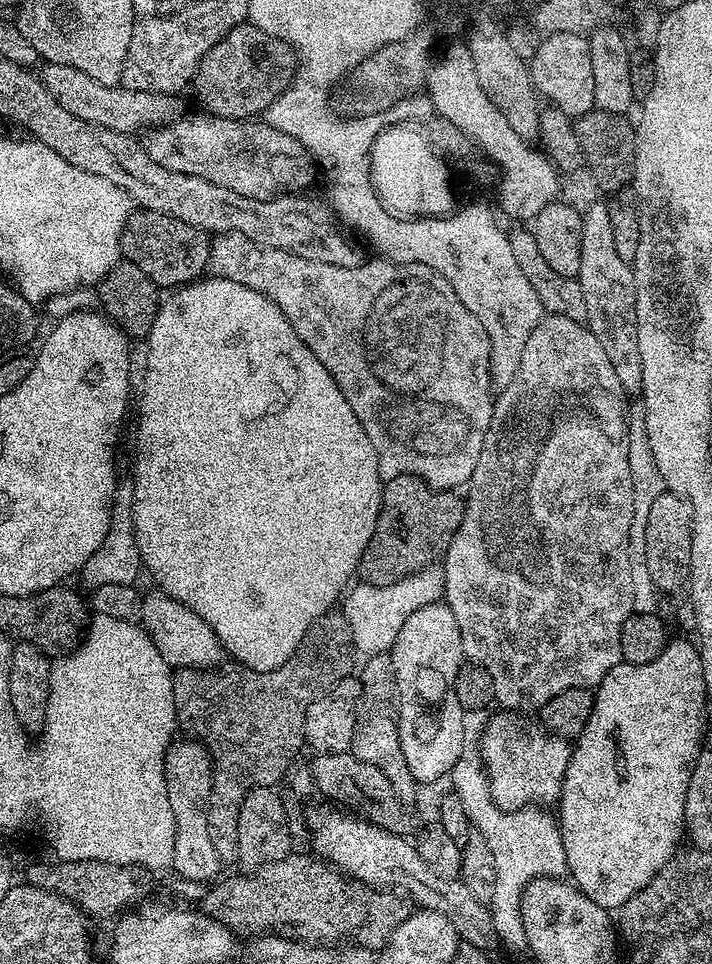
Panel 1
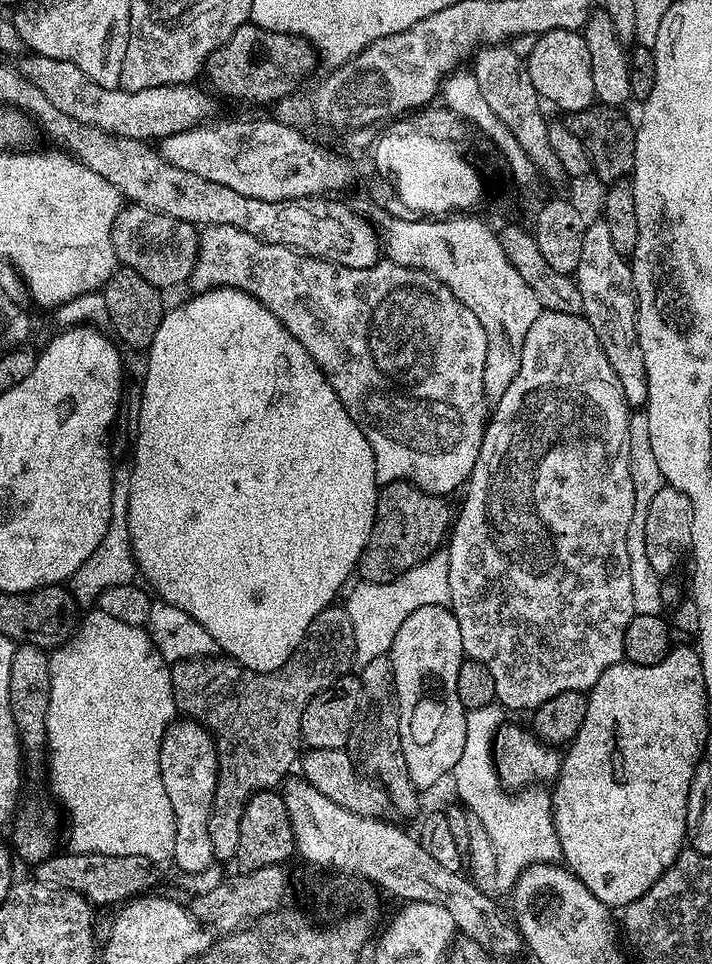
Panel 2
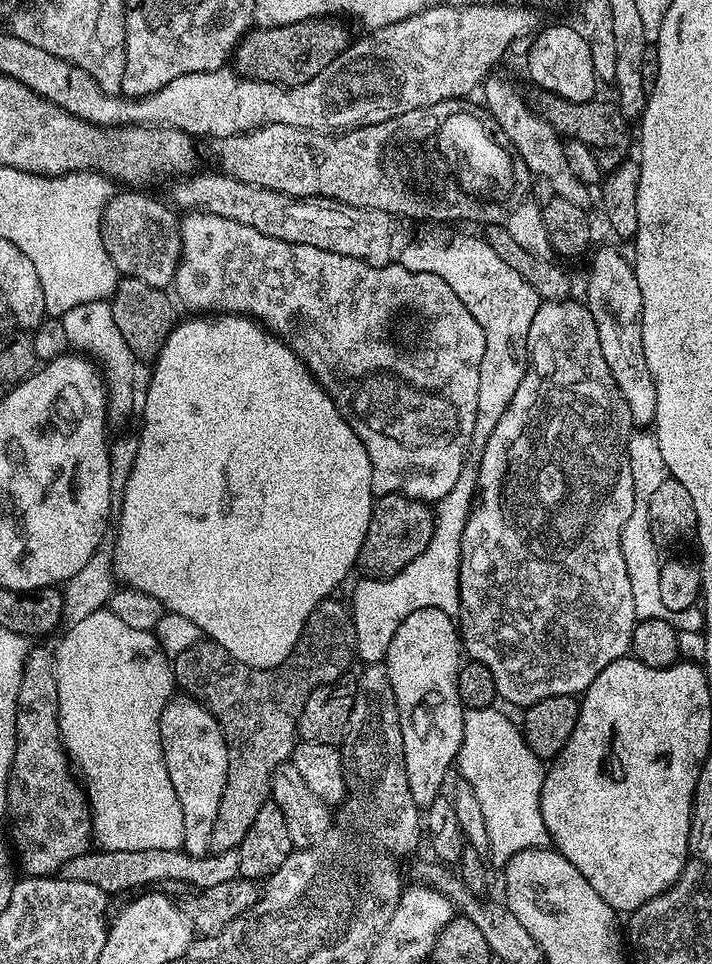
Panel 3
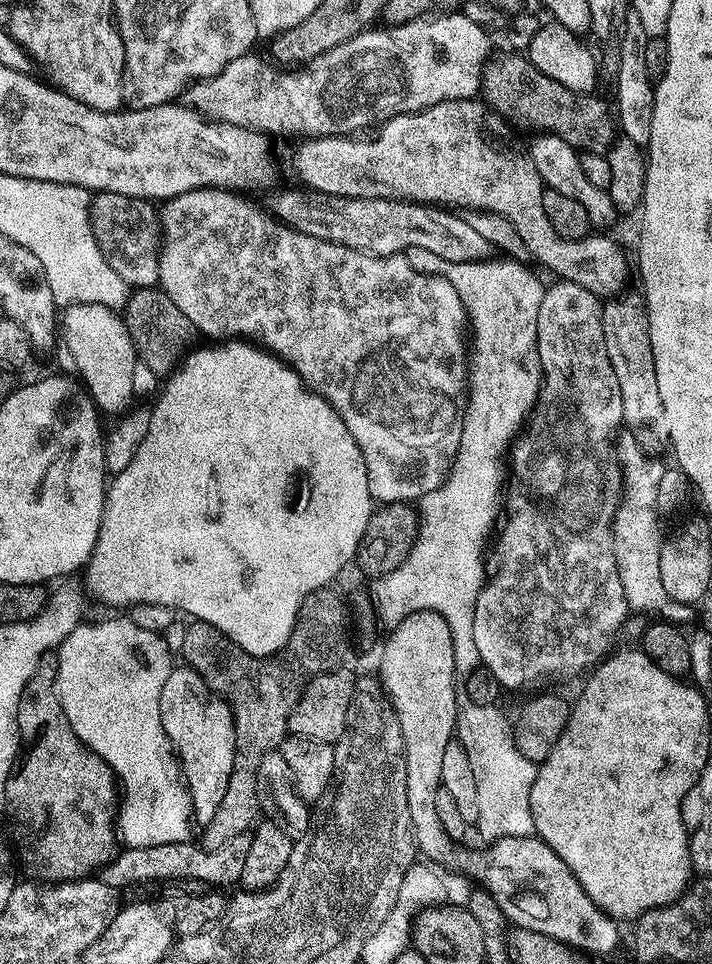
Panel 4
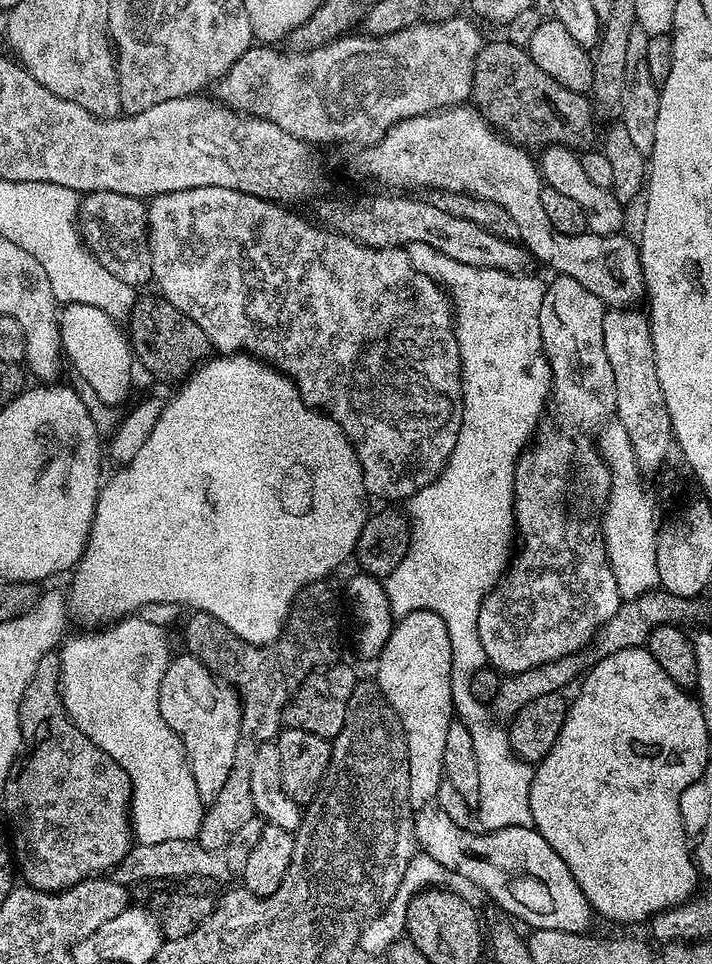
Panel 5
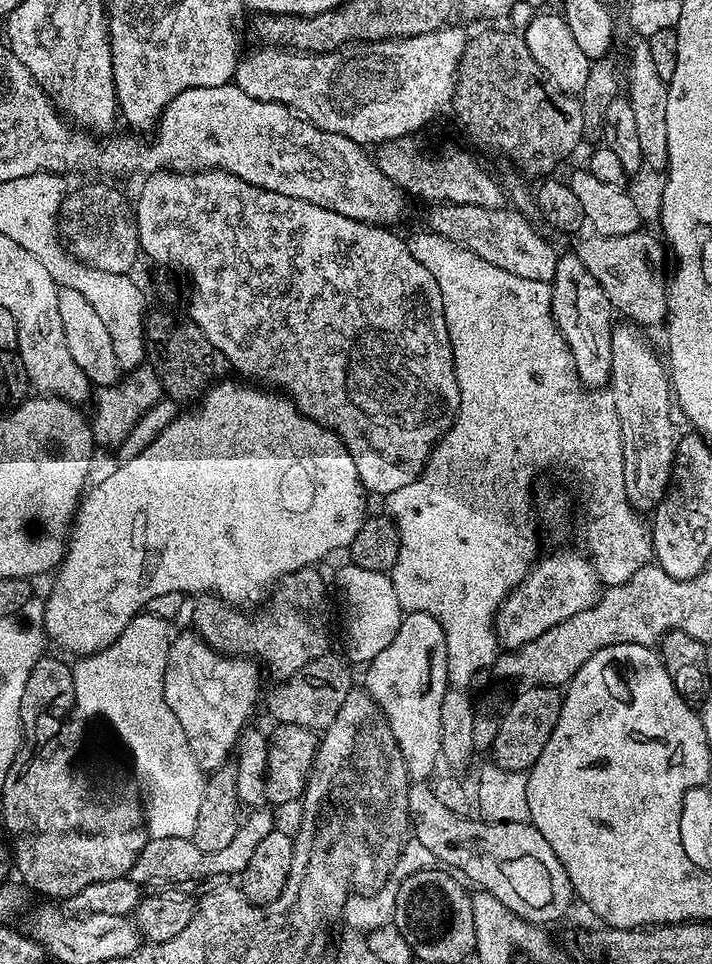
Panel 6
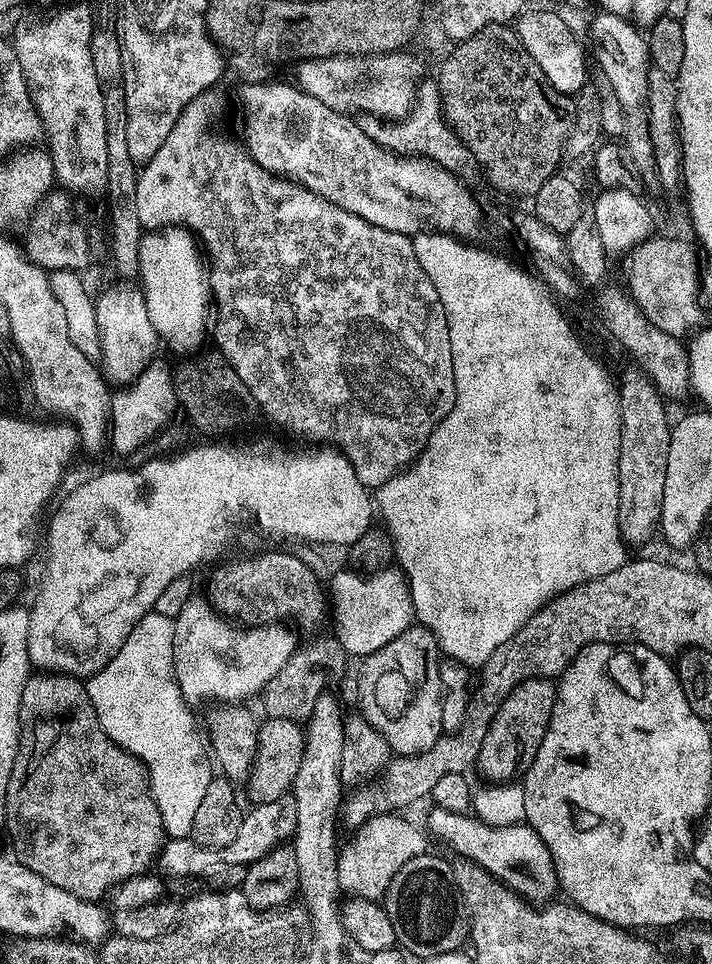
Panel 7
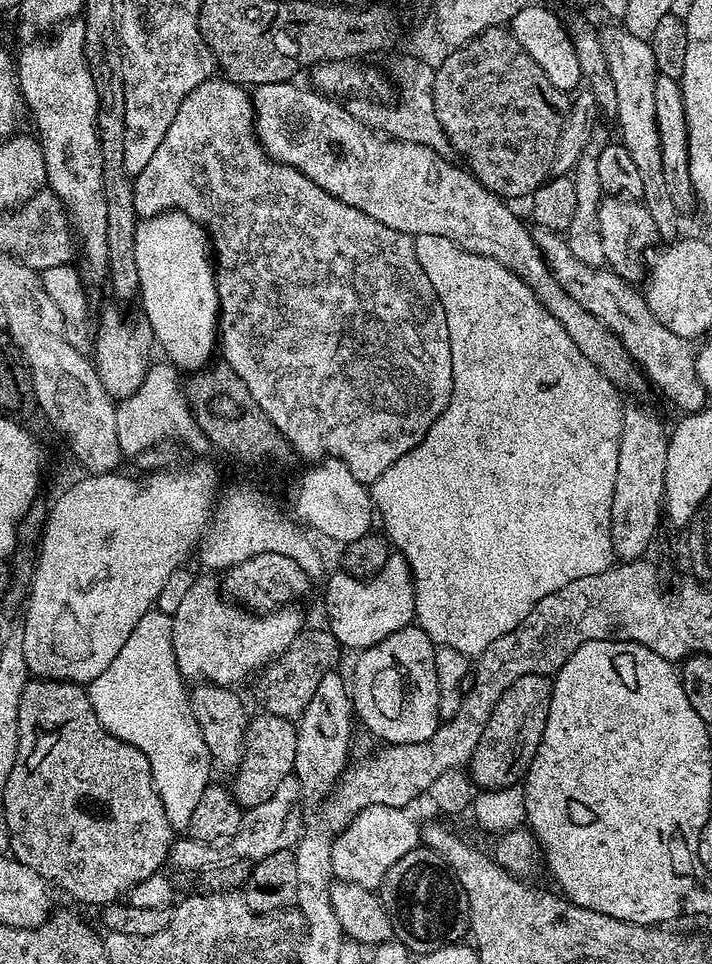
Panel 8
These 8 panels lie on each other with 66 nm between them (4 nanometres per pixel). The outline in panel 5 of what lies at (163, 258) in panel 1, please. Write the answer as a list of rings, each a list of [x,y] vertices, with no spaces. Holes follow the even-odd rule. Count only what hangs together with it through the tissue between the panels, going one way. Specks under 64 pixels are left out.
[[[89,192],[80,201],[80,235],[98,262],[114,278],[133,286],[152,280],[152,259],[148,245],[148,209],[138,196],[113,192]]]

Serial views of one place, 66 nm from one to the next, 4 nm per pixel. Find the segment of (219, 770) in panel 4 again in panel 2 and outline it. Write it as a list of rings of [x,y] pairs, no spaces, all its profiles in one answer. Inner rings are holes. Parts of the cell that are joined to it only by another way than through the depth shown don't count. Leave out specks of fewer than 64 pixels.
[[[180,718],[168,725],[160,747],[160,773],[162,786],[166,786],[166,798],[170,798],[176,819],[172,860],[181,868],[181,873],[201,872],[213,867],[216,860],[214,846],[210,846],[208,819],[214,802],[218,769],[220,761],[216,742],[203,724],[191,718]]]

